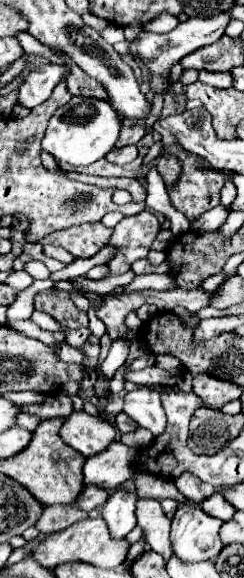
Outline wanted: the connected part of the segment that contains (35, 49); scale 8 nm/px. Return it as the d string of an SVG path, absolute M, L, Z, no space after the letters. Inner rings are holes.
M20 32L17 34L17 38L20 41L22 48L26 54L36 54L42 57L49 58L51 63L64 66L66 68L65 78L70 74L70 67L52 50L41 44L38 40L32 37L28 32Z

